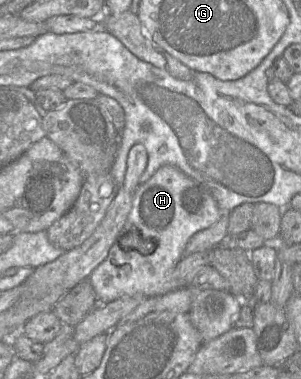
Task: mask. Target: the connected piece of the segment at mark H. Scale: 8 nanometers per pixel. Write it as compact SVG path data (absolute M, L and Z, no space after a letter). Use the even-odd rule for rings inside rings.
M171 165L160 167L147 182L140 184L136 189L132 208L122 230L110 248L106 259L93 270L88 278L98 302L106 304L127 296L151 298L178 289L178 281L173 278L173 272L183 257L187 242L197 232L214 225L223 213L228 212L221 212L213 196L180 169ZM133 229L139 233L139 247L146 251L152 250L152 253L142 254L139 250L125 250L121 247L121 239Z

